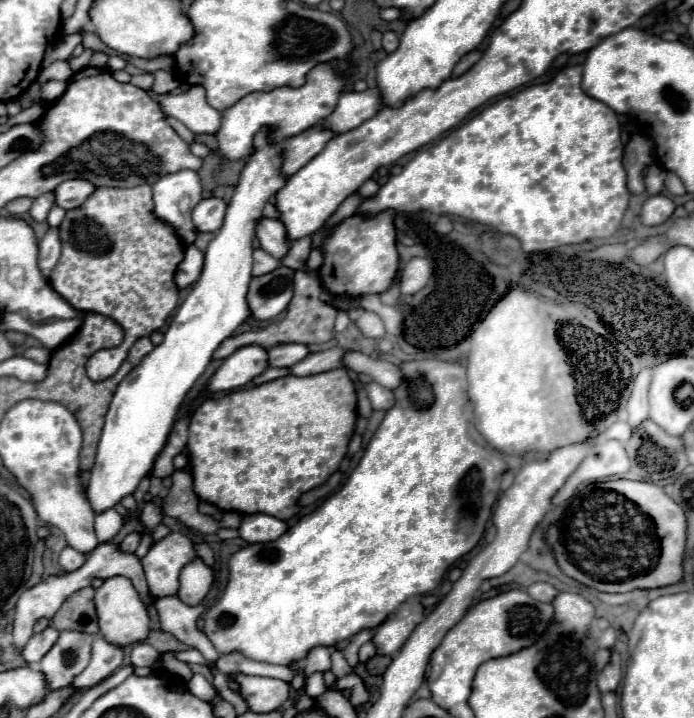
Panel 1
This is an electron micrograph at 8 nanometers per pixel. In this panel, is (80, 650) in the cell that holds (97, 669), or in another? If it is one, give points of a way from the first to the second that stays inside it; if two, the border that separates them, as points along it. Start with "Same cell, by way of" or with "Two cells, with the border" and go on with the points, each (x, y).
Two cells, with the border (72, 686), (73, 681), (77, 678), (77, 675), (80, 675), (85, 670), (85, 667), (87, 667), (87, 665), (89, 664), (94, 636)

